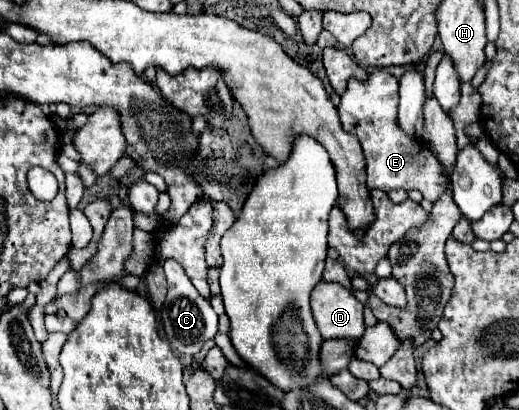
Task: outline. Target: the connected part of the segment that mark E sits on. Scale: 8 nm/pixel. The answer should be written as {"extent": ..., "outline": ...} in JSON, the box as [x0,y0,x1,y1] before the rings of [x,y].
{"extent":[338,70,446,202],"outline":[[[374,70],[368,74],[368,80],[348,80],[348,88],[342,94],[342,102],[338,106],[342,128],[354,134],[360,140],[360,146],[366,156],[366,174],[370,190],[396,190],[402,188],[406,192],[420,190],[426,200],[434,202],[440,192],[446,190],[444,176],[440,174],[442,166],[428,146],[420,146],[420,142],[412,136],[406,136],[398,126],[398,82],[386,70]]]}

